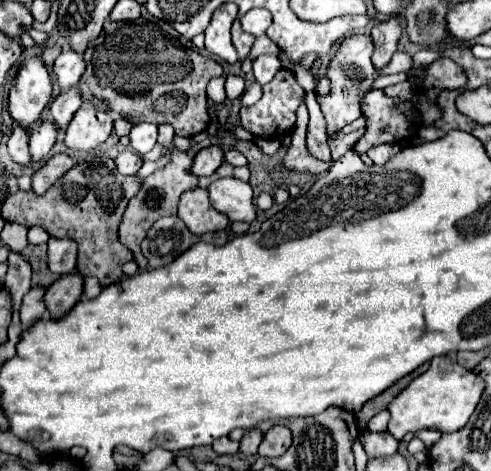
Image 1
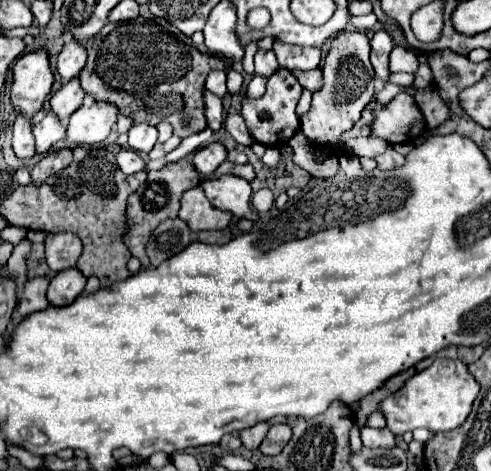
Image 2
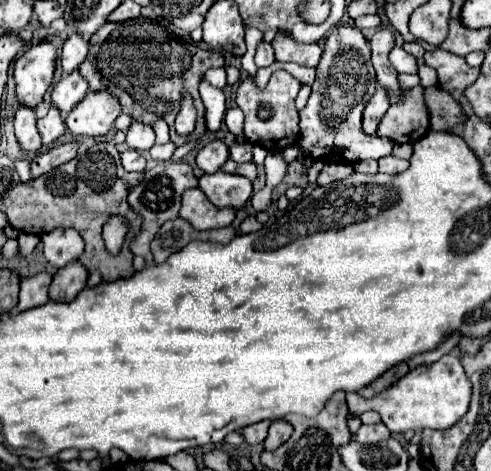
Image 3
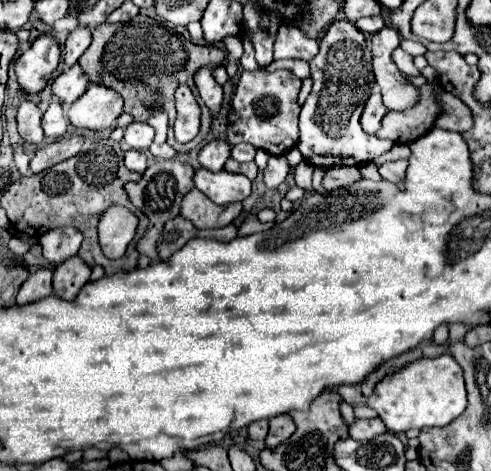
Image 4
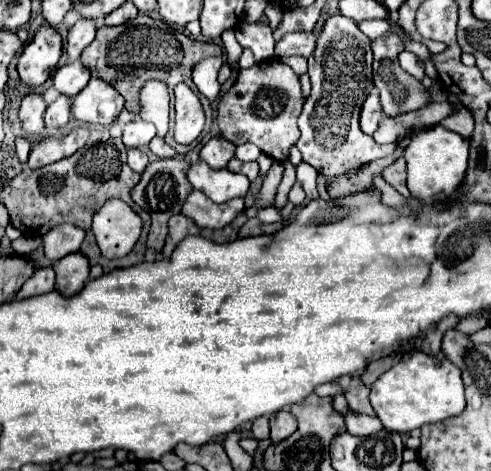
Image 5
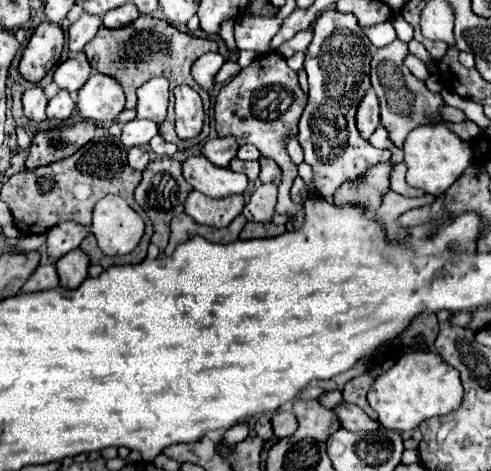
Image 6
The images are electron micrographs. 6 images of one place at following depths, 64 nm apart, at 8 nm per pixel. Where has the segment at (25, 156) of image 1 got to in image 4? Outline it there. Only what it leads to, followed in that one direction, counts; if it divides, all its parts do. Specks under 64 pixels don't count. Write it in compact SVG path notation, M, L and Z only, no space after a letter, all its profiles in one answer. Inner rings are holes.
M24 100L18 108L18 132L26 144L40 146L44 142L44 130L40 126L42 110L36 100Z

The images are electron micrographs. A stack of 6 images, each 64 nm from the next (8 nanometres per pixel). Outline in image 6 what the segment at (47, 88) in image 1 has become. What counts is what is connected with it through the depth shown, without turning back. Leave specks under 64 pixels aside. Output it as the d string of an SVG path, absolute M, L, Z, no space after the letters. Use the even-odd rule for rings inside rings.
M42 22L32 32L22 60L20 60L20 74L30 82L40 82L62 54L64 48L64 32L60 24Z

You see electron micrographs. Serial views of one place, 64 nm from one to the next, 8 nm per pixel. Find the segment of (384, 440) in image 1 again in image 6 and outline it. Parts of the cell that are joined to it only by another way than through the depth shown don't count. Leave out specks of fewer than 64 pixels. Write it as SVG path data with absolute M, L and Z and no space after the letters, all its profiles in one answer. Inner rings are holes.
M340 402L336 408L334 408L340 424L346 428L346 430L352 430L352 432L360 432L360 430L376 430L378 428L378 422L370 420L362 408L358 408L356 404L350 404L350 402Z

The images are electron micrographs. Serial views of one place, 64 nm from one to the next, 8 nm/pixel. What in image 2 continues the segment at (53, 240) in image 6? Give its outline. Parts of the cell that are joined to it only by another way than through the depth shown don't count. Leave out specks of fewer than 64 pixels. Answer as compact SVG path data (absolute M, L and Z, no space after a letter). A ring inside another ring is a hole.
M74 232L46 234L46 262L50 270L60 272L76 266L82 252L82 240Z

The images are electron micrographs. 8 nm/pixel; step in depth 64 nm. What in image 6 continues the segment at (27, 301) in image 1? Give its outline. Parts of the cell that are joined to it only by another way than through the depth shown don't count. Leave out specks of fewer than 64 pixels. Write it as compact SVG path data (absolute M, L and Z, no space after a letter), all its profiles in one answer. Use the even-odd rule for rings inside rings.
M42 264L22 286L22 292L38 292L38 290L48 290L56 286L60 286L60 278L58 278L54 264Z

